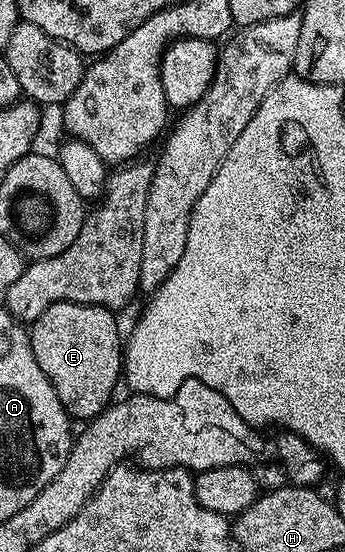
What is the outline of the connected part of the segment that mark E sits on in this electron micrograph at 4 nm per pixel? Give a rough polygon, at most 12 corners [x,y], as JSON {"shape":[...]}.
{"shape":[[57,303],[32,353],[71,420],[95,419],[123,378],[115,312]]}

